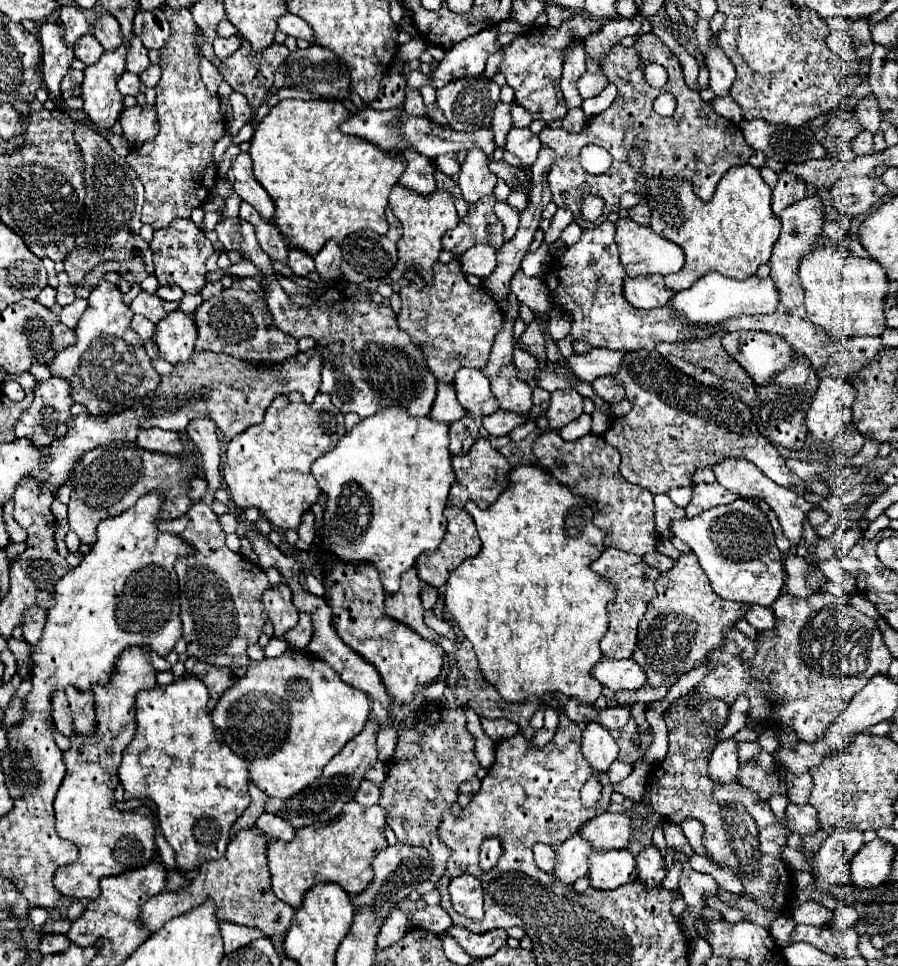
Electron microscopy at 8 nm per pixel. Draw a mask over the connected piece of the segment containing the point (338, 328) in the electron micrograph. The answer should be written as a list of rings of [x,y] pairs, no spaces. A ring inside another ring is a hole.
[[[357,284],[331,286],[307,308],[295,306],[281,286],[267,286],[265,292],[269,310],[283,332],[295,338],[311,336],[319,346],[343,342],[341,356],[333,362],[325,362],[319,388],[331,396],[333,404],[343,414],[357,412],[361,418],[367,418],[385,406],[403,406],[411,416],[425,416],[431,412],[437,380],[429,374],[417,346],[413,346],[409,336],[399,330],[397,314],[391,306],[375,304],[367,290]]]

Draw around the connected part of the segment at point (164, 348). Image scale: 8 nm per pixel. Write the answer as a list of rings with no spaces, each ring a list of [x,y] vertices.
[[[181,310],[169,312],[167,318],[157,322],[153,340],[157,342],[163,360],[171,364],[185,362],[185,358],[191,358],[195,352],[197,324],[193,322],[193,314],[185,314]]]

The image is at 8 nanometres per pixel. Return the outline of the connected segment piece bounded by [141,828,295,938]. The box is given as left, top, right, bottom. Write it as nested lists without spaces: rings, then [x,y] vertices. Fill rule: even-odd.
[[[243,828],[237,836],[227,844],[227,854],[219,860],[209,860],[199,866],[199,872],[191,878],[185,888],[179,890],[163,890],[149,898],[149,902],[141,908],[141,920],[149,926],[151,932],[157,932],[167,920],[185,914],[189,908],[201,904],[207,896],[215,900],[217,918],[227,922],[237,922],[243,926],[255,926],[263,930],[269,938],[275,934],[285,934],[291,926],[291,918],[295,910],[277,900],[271,890],[271,876],[267,868],[267,836],[261,834],[257,828]]]

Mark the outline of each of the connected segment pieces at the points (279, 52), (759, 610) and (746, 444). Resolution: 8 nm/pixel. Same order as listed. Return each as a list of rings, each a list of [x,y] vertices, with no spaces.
[[[241,38],[239,50],[219,64],[219,72],[235,92],[245,94],[247,100],[257,108],[273,84],[273,74],[277,70],[275,66],[281,64],[289,54],[289,48],[277,42],[261,52],[255,52],[249,46],[249,40]]]
[[[751,606],[751,610],[747,612],[745,620],[757,630],[773,630],[773,626],[775,626],[773,610],[771,608],[763,608],[763,606]]]
[[[647,350],[627,352],[619,372],[615,372],[613,378],[615,382],[623,384],[627,400],[631,400],[633,408],[631,408],[631,414],[625,414],[613,420],[603,438],[605,442],[609,442],[613,448],[619,450],[621,476],[627,482],[647,488],[651,494],[665,494],[671,488],[691,486],[693,474],[697,468],[713,468],[717,462],[721,462],[721,458],[745,458],[781,486],[801,484],[801,480],[785,466],[785,460],[777,452],[777,448],[759,434],[753,422],[751,410],[741,400],[733,398],[729,392],[715,390],[695,382],[693,378],[673,368],[663,356],[659,356],[657,352],[647,352]]]

